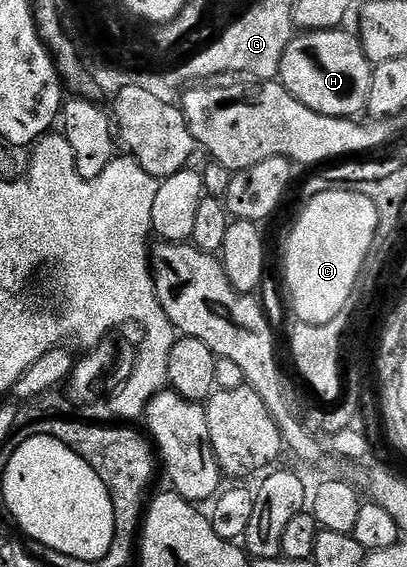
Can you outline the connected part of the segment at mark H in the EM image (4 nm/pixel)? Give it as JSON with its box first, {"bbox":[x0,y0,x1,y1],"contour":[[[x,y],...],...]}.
{"bbox":[278,28,374,118],"contour":[[[345,28],[337,29],[311,29],[299,32],[288,43],[284,51],[284,59],[280,63],[278,77],[280,84],[285,87],[292,96],[300,99],[304,107],[312,107],[320,115],[336,116],[344,118],[357,118],[358,113],[367,112],[366,104],[368,95],[372,91],[372,79],[374,78],[374,65],[366,57],[362,50],[361,40],[353,32],[345,33]]]}

